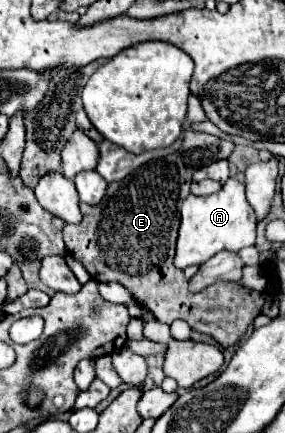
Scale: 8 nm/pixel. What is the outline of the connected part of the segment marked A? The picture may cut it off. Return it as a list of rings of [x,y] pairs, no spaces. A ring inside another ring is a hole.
[[[230,177],[222,189],[210,197],[196,197],[188,195],[182,203],[182,221],[176,245],[174,265],[186,269],[190,265],[202,265],[218,251],[240,251],[242,247],[254,245],[256,241],[256,215],[246,201],[244,185]]]

